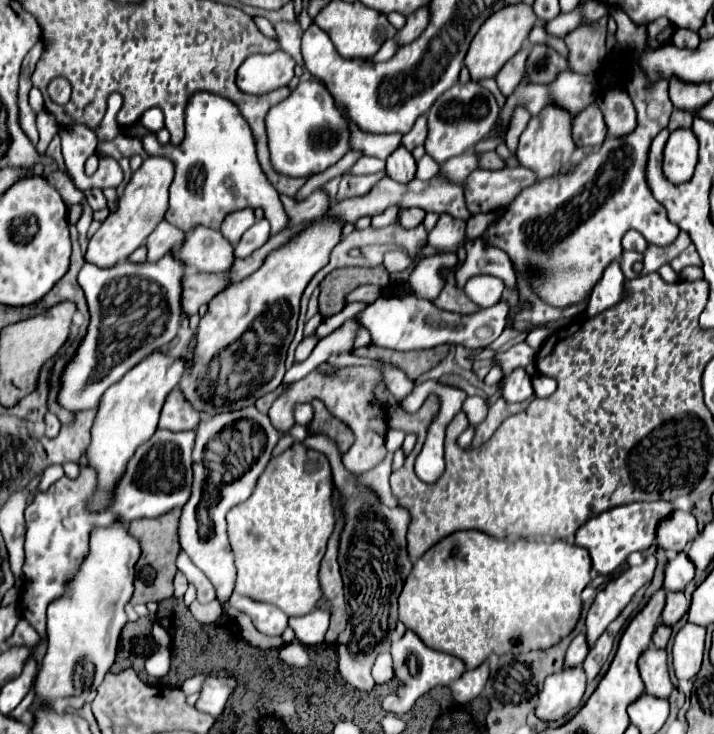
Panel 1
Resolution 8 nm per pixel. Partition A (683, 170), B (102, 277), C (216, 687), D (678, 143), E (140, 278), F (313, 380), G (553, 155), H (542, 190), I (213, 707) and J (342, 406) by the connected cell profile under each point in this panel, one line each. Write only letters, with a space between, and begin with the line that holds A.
A D
B E
C I
F J
G
H

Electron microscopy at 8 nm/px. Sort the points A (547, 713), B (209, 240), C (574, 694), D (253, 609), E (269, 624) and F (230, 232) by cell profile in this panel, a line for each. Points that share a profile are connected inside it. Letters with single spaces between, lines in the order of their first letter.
A C
B
D E
F

